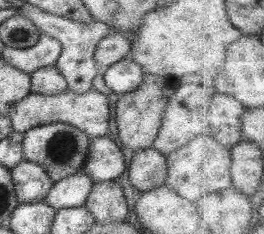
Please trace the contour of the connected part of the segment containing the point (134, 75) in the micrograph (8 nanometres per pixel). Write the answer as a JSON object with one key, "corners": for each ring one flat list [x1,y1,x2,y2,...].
{"corners":[[129,55,112,65,102,68,101,72,106,87,117,95,134,91,140,85,144,74,141,67,136,65]]}

